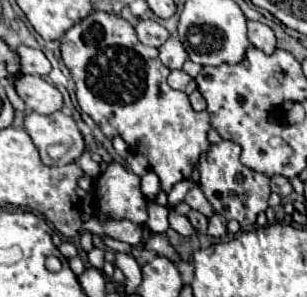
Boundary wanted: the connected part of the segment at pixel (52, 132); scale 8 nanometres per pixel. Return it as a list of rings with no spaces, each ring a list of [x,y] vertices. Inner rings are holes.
[[[56,111],[56,113],[50,113],[50,115],[28,113],[24,127],[26,127],[28,135],[32,137],[34,145],[38,147],[44,165],[66,165],[66,163],[78,161],[82,151],[86,149],[84,137],[78,131],[76,121],[68,115],[64,115],[62,111]],[[56,143],[68,145],[68,151],[60,159],[52,159],[46,153],[46,149],[50,145],[56,145]]]

